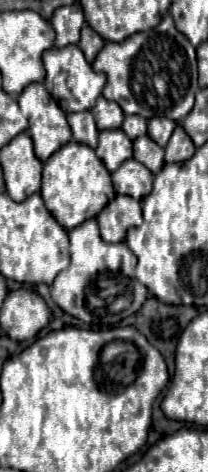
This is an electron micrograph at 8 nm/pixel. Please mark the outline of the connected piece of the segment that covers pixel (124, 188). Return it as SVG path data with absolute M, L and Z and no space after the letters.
M126 160L116 172L112 172L112 182L118 194L132 196L136 200L146 198L150 194L154 174L136 160Z

